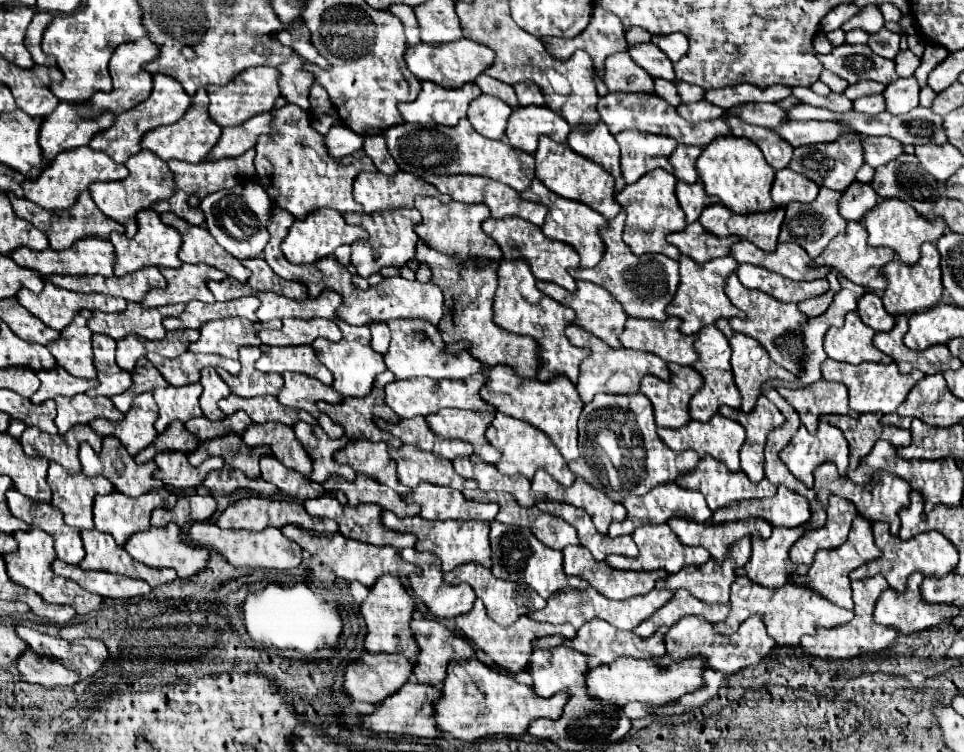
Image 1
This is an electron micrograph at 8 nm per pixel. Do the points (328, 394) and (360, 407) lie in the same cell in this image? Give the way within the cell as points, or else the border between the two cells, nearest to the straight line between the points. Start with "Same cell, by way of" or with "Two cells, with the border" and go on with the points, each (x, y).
Two cells, with the border (345, 397), (339, 404), (330, 404), (324, 401), (317, 403), (318, 408), (326, 416), (329, 416), (338, 426), (344, 429), (345, 435)

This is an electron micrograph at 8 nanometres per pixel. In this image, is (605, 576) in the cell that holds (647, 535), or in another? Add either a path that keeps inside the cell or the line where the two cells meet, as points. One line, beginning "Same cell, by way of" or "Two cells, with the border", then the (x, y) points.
Two cells, with the border (605, 561), (606, 564), (610, 566), (610, 568), (615, 568), (616, 570), (652, 571), (662, 569), (663, 571), (665, 571), (666, 574)

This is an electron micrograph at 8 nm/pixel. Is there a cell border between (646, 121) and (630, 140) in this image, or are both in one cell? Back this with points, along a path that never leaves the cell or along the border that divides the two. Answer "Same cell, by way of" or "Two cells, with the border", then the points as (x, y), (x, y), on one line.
Two cells, with the border (615, 137), (619, 133), (622, 133), (626, 130), (639, 130), (650, 134), (664, 135), (670, 138), (674, 138), (674, 140), (679, 145)

